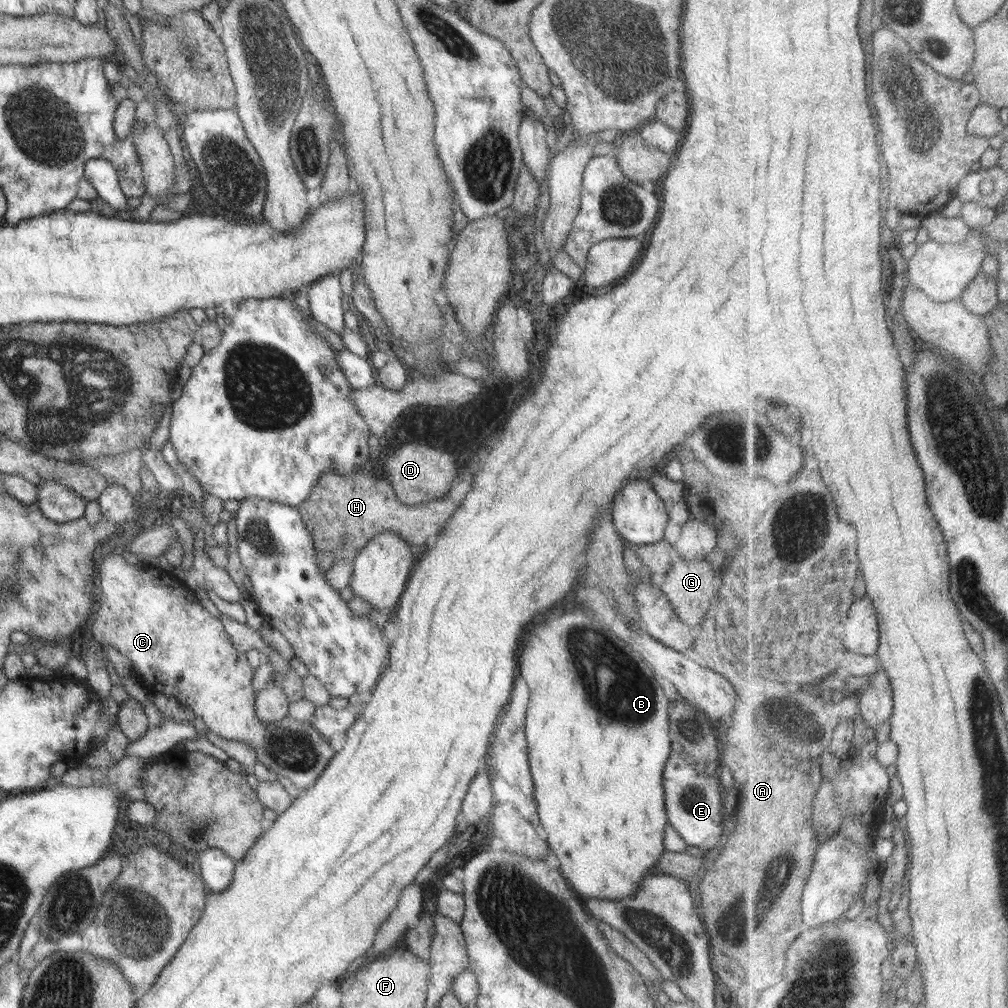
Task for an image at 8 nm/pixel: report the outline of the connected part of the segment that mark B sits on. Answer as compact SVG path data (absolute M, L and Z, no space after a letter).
M572 610L556 616L554 620L542 622L530 630L530 636L524 648L517 656L519 672L526 680L529 688L529 701L526 709L525 737L531 777L534 783L534 798L537 812L547 836L546 842L554 850L560 861L559 869L563 877L572 884L576 892L586 898L621 899L637 892L640 879L651 874L664 852L663 834L669 825L663 789L663 770L666 761L672 755L672 740L669 732L668 699L664 690L654 679L652 667L644 662L642 656L634 656L628 643L620 639L609 627L589 613L587 610Z

